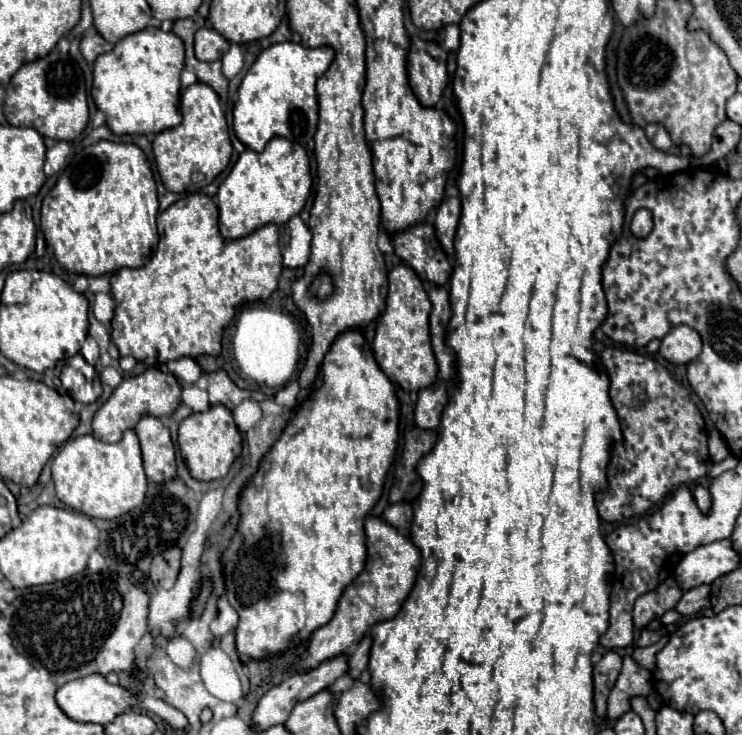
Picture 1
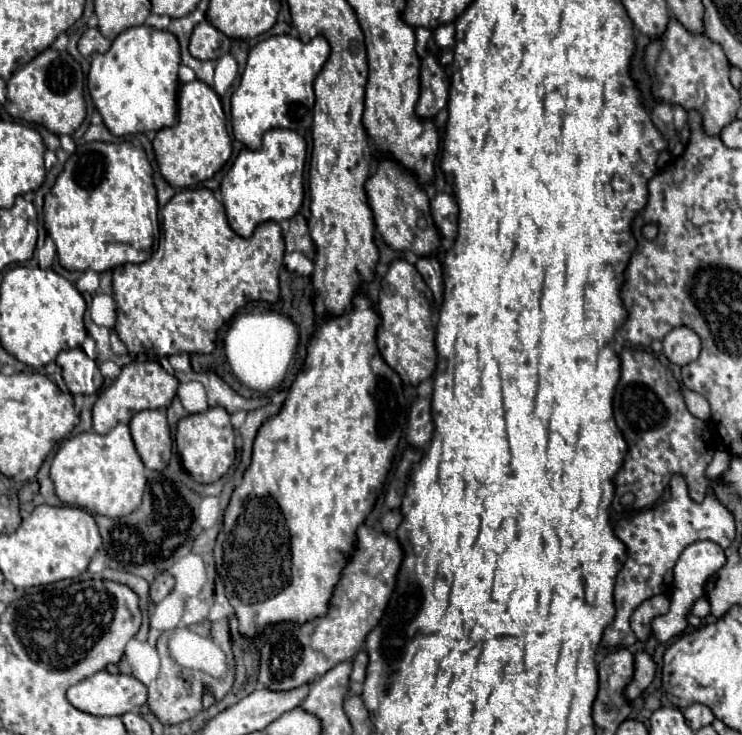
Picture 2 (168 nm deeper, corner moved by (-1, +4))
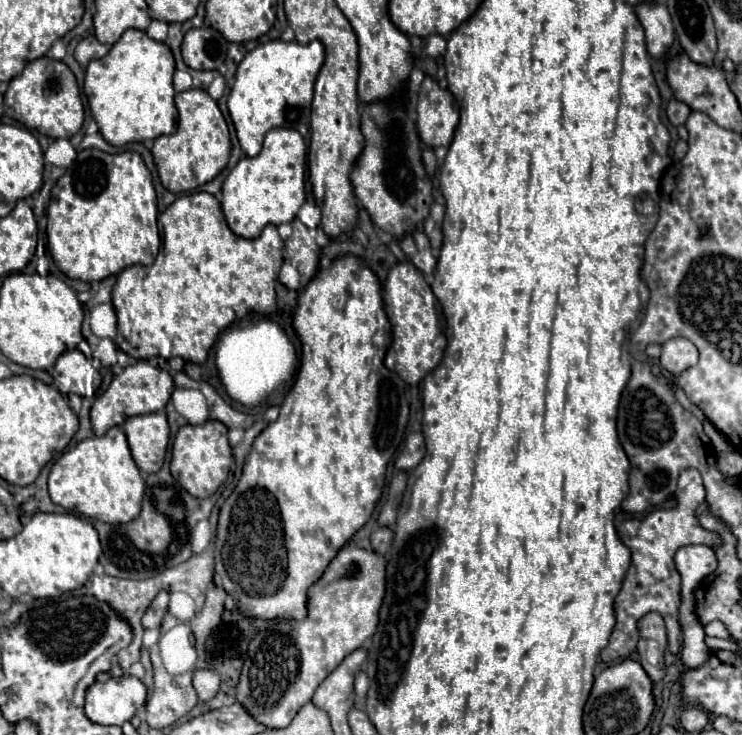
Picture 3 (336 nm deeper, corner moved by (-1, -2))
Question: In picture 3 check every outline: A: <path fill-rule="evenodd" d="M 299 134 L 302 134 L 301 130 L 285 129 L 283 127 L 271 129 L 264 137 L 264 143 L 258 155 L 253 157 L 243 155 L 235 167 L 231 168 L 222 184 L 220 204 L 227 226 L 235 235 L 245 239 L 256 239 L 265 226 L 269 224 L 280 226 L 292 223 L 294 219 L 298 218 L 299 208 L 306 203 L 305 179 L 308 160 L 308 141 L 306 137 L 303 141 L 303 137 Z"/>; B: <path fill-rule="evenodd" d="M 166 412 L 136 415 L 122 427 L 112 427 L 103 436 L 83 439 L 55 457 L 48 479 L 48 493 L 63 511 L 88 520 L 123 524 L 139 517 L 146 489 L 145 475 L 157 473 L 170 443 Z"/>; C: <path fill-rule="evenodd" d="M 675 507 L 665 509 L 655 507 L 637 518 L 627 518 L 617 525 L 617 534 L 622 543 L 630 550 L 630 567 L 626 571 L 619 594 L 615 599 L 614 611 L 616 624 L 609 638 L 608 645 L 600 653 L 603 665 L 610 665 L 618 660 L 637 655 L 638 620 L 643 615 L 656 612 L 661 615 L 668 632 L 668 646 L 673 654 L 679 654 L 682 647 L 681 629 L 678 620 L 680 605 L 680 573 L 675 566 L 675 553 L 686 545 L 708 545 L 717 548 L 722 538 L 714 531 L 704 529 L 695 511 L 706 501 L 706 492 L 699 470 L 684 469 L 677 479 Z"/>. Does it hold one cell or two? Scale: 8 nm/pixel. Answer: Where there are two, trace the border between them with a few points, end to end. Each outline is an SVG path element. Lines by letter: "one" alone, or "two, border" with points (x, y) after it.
A: one
B: two, border (123, 427), (132, 459), (144, 475)
C: one

